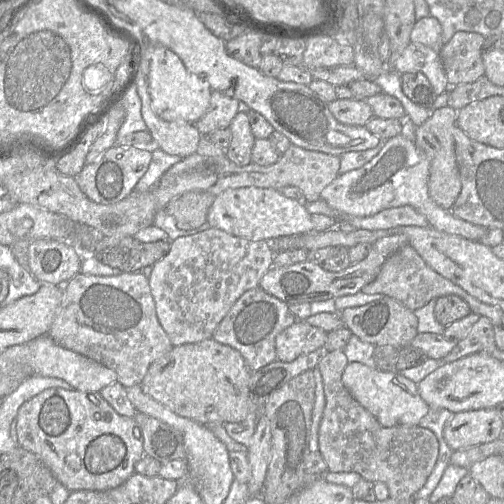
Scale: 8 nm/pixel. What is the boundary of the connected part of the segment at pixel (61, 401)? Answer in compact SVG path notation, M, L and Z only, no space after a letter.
M48 388L21 405L16 430L18 445L37 455L70 492L116 488L135 473L136 463L145 455L141 430L134 418L118 414L99 392Z

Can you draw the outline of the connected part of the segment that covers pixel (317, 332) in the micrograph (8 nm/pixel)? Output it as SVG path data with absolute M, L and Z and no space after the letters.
M297 320L279 333L275 340L277 359L291 362L299 356L323 348L327 340L325 330L314 327L306 321Z

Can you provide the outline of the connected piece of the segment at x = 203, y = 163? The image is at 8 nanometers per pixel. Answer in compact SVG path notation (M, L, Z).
M291 144L275 163L268 166L253 162L238 166L226 155L210 157L194 153L173 165L154 188L145 192L134 191L115 204L98 204L90 200L80 189L75 177L61 174L56 167L35 168L31 172L17 173L5 179L3 185L18 203L32 204L66 216L75 224L93 227L104 236L134 236L138 231L152 226L156 214L164 210L173 198L185 192L203 191L218 196L228 189L241 187L279 189L296 186L303 192L306 202L313 202L320 198L322 190L339 175L339 167L340 157L337 155Z

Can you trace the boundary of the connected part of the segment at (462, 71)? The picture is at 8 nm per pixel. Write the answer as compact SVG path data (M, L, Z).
M458 31L439 48L450 86L472 83L484 75L481 58L484 40L479 33Z

